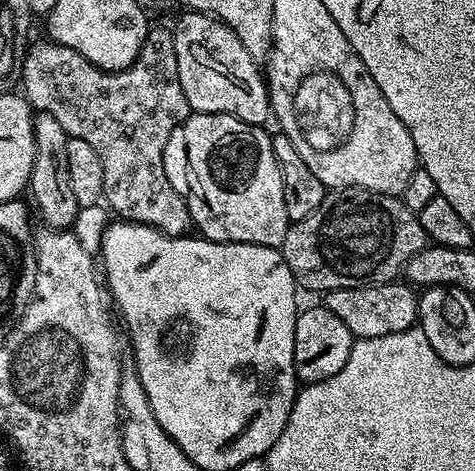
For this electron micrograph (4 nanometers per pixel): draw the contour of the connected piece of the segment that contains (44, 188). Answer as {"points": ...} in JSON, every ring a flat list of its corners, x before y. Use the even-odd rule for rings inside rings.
{"points":[[38,112,34,117,34,137,36,138,36,158,32,162,28,196,34,199,45,227,59,230,73,229,74,219,80,215,80,209,68,175,68,150,66,149,68,137,64,126,60,126,60,122,52,118,52,114]]}

